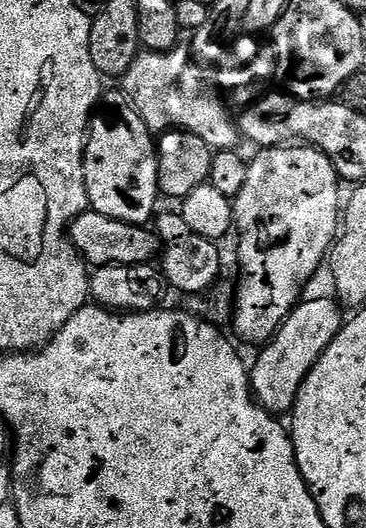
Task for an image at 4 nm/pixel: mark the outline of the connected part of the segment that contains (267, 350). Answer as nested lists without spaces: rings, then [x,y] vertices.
[[[334,296],[315,297],[312,301],[300,300],[295,310],[287,316],[274,338],[262,346],[255,365],[250,366],[252,394],[262,408],[276,415],[290,414],[295,408],[295,400],[303,387],[311,369],[321,359],[321,355],[333,343],[345,324],[344,310]]]

